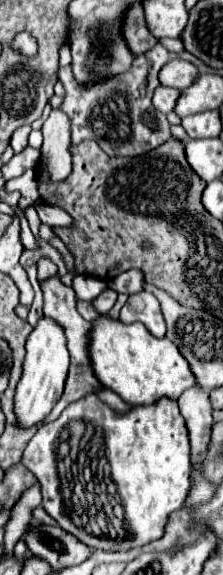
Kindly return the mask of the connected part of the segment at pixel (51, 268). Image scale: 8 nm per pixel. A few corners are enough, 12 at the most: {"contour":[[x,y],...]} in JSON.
{"contour":[[48,258],[37,264],[39,281],[57,274],[57,267]]}

